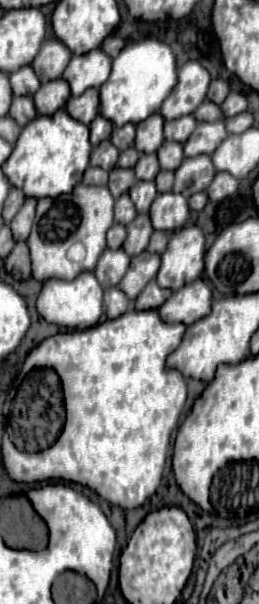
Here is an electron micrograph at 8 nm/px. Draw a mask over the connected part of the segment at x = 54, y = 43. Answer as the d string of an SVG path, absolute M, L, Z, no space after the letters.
M58 38L46 40L38 52L38 56L32 62L34 72L38 74L40 82L50 82L54 78L62 76L62 70L68 66L72 58L72 52L66 44L62 44Z

